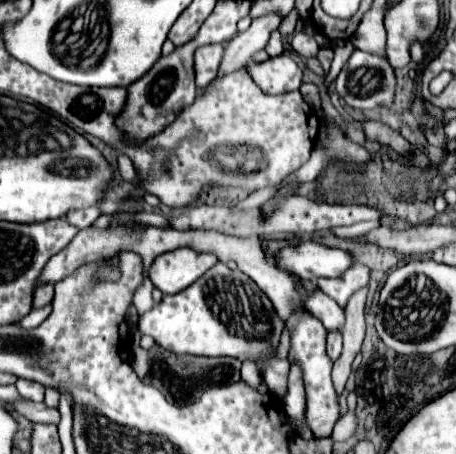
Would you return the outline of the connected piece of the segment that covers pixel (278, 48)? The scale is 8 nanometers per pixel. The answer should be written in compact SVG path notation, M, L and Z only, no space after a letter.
M275 30L275 32L271 34L269 44L265 46L265 52L267 52L269 56L279 56L279 54L283 54L283 38L281 38L279 30Z

